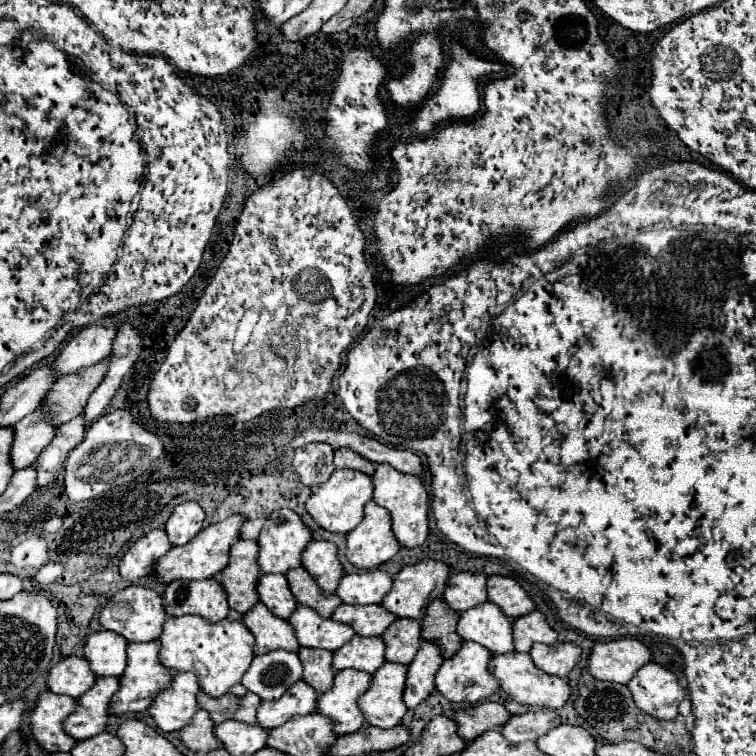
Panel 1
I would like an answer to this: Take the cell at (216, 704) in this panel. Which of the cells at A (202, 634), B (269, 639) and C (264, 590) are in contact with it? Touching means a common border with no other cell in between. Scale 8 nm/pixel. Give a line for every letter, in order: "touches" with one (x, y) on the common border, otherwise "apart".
A: touches (212, 695)
B: apart
C: apart

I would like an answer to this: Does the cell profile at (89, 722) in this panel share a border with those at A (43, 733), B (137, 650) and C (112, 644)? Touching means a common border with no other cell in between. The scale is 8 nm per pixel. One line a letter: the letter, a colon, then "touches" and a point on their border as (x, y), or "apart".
A: touches (65, 720)
B: touches (113, 696)
C: touches (109, 676)

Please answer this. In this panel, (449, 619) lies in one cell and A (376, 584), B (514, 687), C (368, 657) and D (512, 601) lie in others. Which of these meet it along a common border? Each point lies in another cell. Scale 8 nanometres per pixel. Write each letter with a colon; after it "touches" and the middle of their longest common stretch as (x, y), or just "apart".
A: apart
B: apart
C: apart
D: apart

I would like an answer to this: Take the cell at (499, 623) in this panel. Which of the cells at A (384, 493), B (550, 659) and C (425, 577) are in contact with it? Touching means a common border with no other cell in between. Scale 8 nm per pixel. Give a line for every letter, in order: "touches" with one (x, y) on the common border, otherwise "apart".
A: apart
B: apart
C: apart

